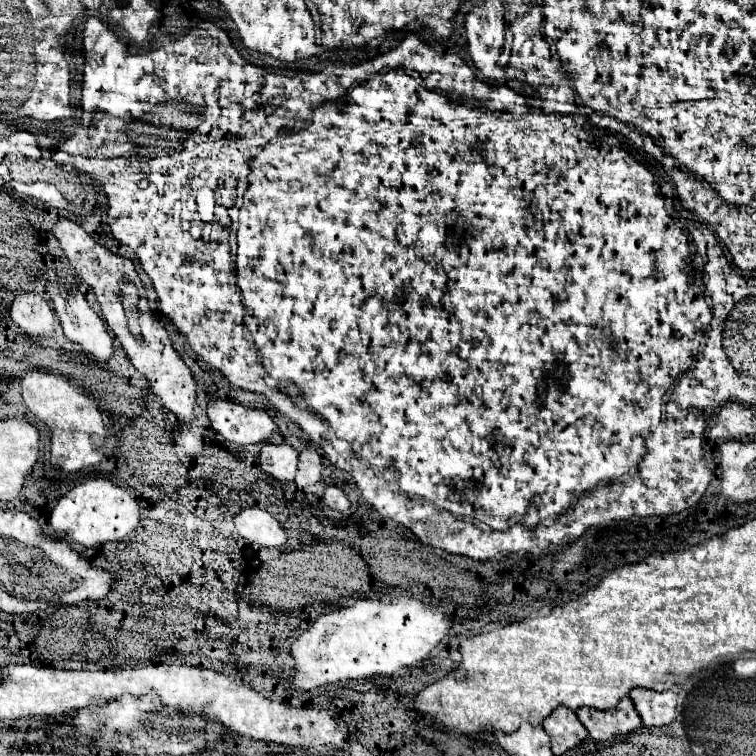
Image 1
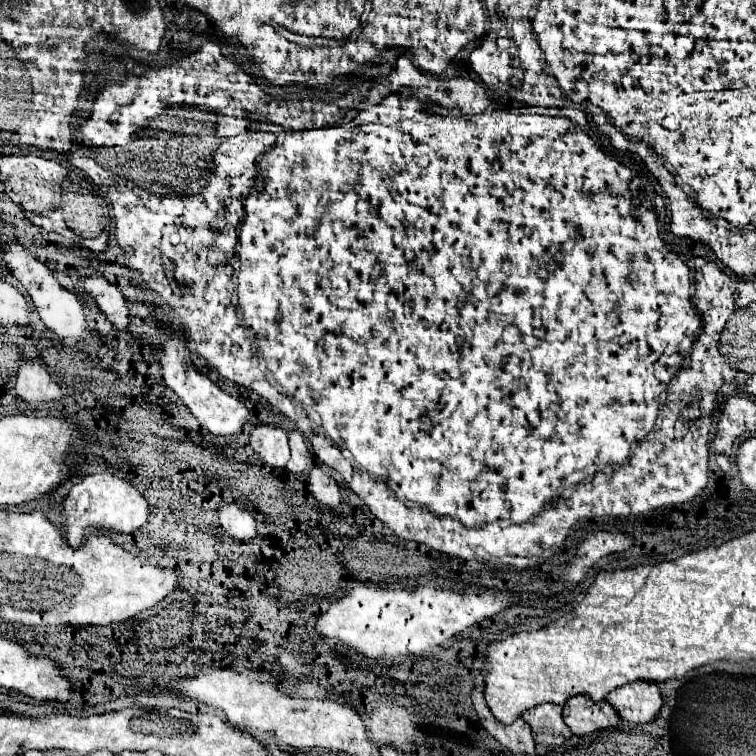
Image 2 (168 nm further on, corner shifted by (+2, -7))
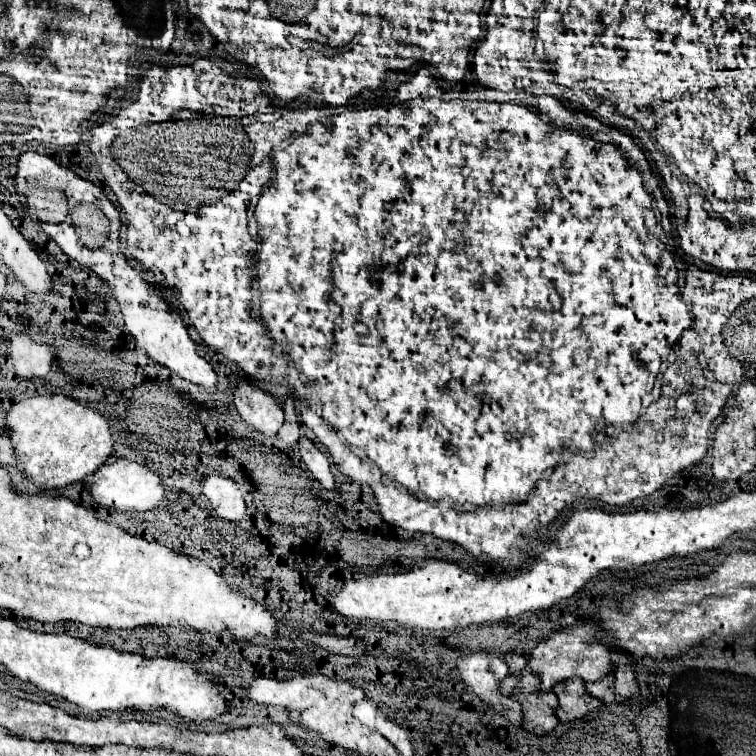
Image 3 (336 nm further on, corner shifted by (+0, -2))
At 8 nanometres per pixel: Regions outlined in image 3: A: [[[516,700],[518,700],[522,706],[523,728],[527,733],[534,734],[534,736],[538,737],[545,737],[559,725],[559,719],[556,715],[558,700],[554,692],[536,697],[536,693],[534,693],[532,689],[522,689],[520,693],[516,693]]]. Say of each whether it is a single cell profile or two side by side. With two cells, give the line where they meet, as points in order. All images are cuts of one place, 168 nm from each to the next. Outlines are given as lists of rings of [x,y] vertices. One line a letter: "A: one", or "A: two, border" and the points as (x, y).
A: one

